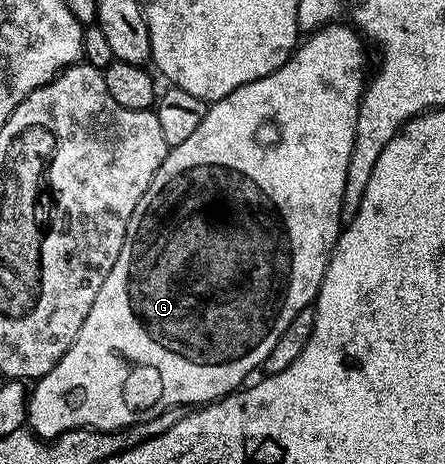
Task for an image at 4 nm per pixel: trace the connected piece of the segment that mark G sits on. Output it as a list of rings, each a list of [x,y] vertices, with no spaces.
[[[333,21],[316,28],[286,62],[274,69],[274,73],[258,81],[250,81],[211,104],[206,117],[202,117],[202,125],[194,129],[193,135],[186,137],[182,145],[169,150],[162,165],[158,165],[158,173],[154,173],[154,181],[150,181],[150,189],[142,193],[142,201],[138,201],[138,209],[134,209],[130,217],[122,253],[118,253],[114,269],[106,273],[106,281],[102,281],[102,289],[98,289],[98,297],[94,297],[94,305],[90,305],[90,313],[86,313],[86,321],[82,321],[78,337],[74,337],[70,349],[66,349],[58,365],[54,365],[54,369],[50,369],[50,373],[41,379],[35,380],[31,388],[27,426],[32,434],[51,441],[62,433],[76,431],[80,427],[86,427],[89,431],[123,431],[139,423],[151,424],[152,419],[166,414],[171,407],[188,409],[193,405],[215,403],[237,390],[255,367],[256,370],[263,368],[266,357],[270,357],[270,349],[274,349],[278,337],[286,333],[286,325],[290,325],[302,309],[313,306],[332,250],[336,247],[336,238],[342,230],[342,193],[346,189],[348,166],[356,144],[360,99],[366,86],[364,66],[368,59],[364,56],[365,40],[355,26],[347,27],[340,22]]]

